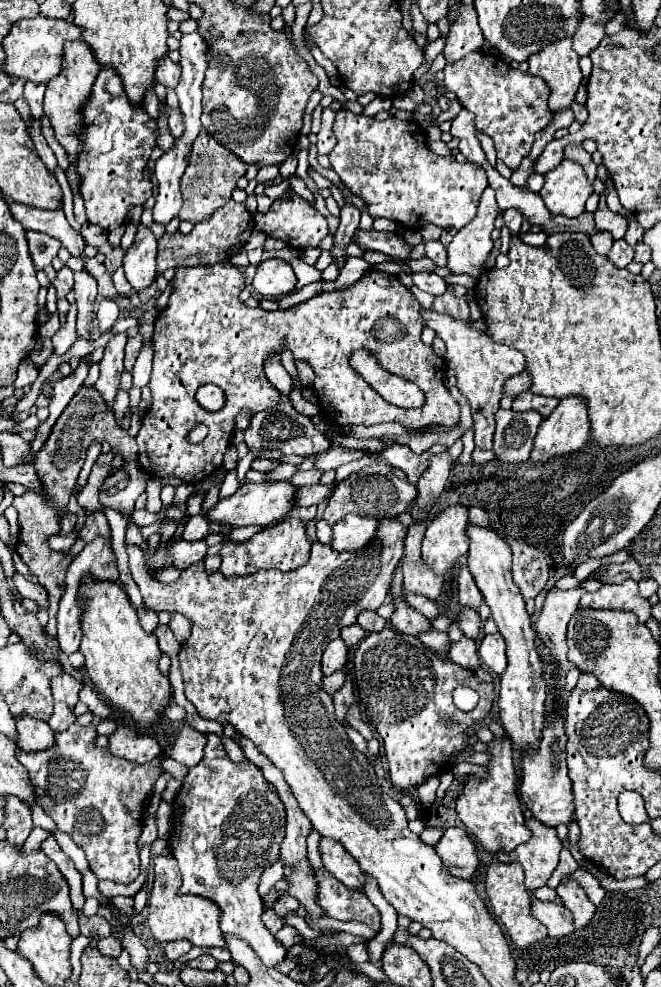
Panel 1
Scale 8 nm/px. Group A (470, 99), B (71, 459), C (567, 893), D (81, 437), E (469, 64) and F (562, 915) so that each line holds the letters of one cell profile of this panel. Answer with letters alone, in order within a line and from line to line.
A E
B D
C
F

